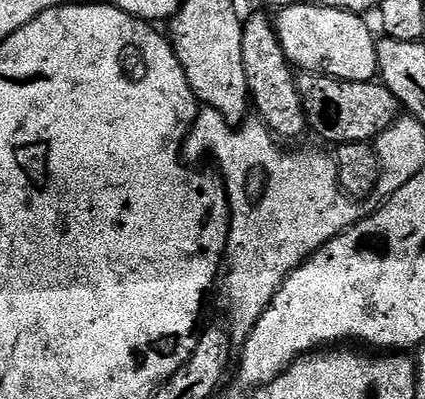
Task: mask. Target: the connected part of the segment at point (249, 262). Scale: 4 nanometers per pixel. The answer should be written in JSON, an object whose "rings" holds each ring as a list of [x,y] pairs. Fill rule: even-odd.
{"rings":[[[207,107],[197,112],[196,121],[182,146],[183,156],[192,163],[200,163],[209,153],[216,160],[215,168],[223,180],[224,190],[228,192],[228,251],[219,289],[224,296],[224,309],[228,312],[226,325],[236,343],[245,341],[284,280],[311,253],[344,233],[362,216],[361,202],[347,196],[341,189],[335,160],[329,154],[327,157],[324,153],[303,153],[300,149],[292,149],[287,153],[280,146],[281,142],[259,120],[248,119],[237,127],[230,124],[217,109]]]}

